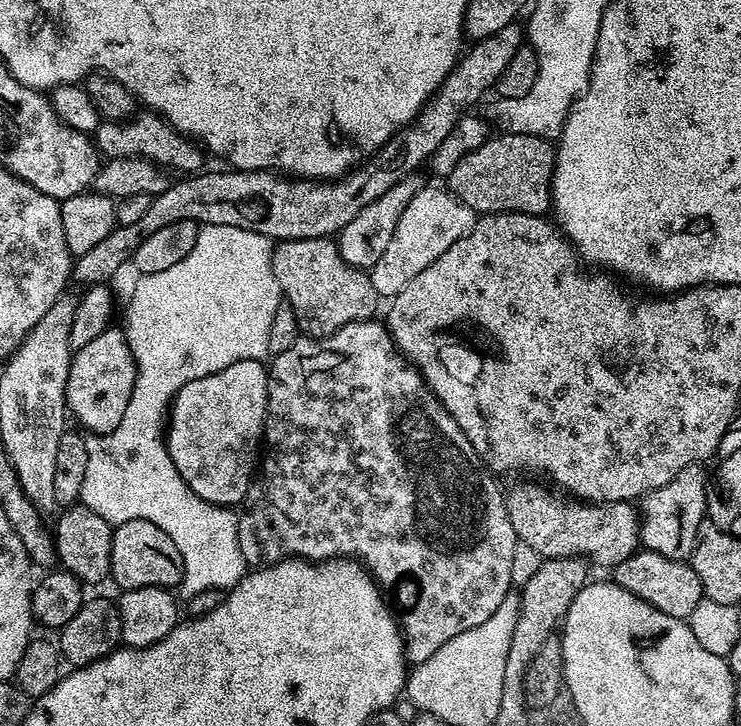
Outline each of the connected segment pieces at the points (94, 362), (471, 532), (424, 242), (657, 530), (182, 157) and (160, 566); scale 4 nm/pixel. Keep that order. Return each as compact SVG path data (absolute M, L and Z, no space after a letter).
M111 326L98 334L94 342L86 342L86 346L75 349L71 361L64 395L71 419L73 416L81 424L81 429L89 428L87 431L92 434L112 432L114 426L122 422L122 414L126 414L126 406L130 406L130 394L134 390L136 363L130 354L128 339L123 331Z
M376 318L355 320L323 338L301 335L294 346L290 346L290 350L282 350L282 354L271 357L272 364L267 365L268 397L262 441L264 449L252 487L238 512L238 546L248 566L267 566L289 558L303 558L313 562L337 558L359 560L371 572L373 580L381 589L392 588L390 600L395 611L408 612L404 617L399 617L398 623L404 634L407 663L415 666L426 662L450 638L486 622L502 604L502 600L513 591L512 571L516 568L518 539L507 512L505 489L500 489L496 481L499 479L486 467L485 461L474 450L458 422L454 422L452 415L441 406L438 397L428 389L419 368L406 363L404 357L396 351L396 343L392 341L387 327L378 321Z
M447 187L420 188L418 194L410 198L406 210L402 210L402 218L398 218L398 226L394 226L394 238L390 238L382 258L378 258L378 262L370 270L377 297L397 296L402 286L406 286L406 282L414 278L414 274L422 274L422 270L426 270L426 266L430 266L434 258L446 254L446 250L450 250L450 246L458 242L458 238L462 238L476 225L477 219L478 213L466 206L466 202L458 199Z
M699 464L686 466L678 470L678 474L674 474L674 478L666 482L666 486L658 486L658 490L643 497L644 508L642 506L642 515L639 517L639 543L647 551L657 552L675 560L688 560L691 557L698 526L702 526L708 515L710 480L707 475L704 477L704 470Z
M151 110L141 111L126 121L101 120L94 133L94 143L101 157L109 160L144 156L165 170L180 172L176 174L196 174L205 167L205 153L189 137L172 129L163 116Z
M122 520L112 529L112 549L110 550L111 583L117 584L117 589L141 588L154 586L155 588L175 589L184 577L184 563L182 554L178 554L178 546L174 546L174 538L166 534L154 522L145 520Z

